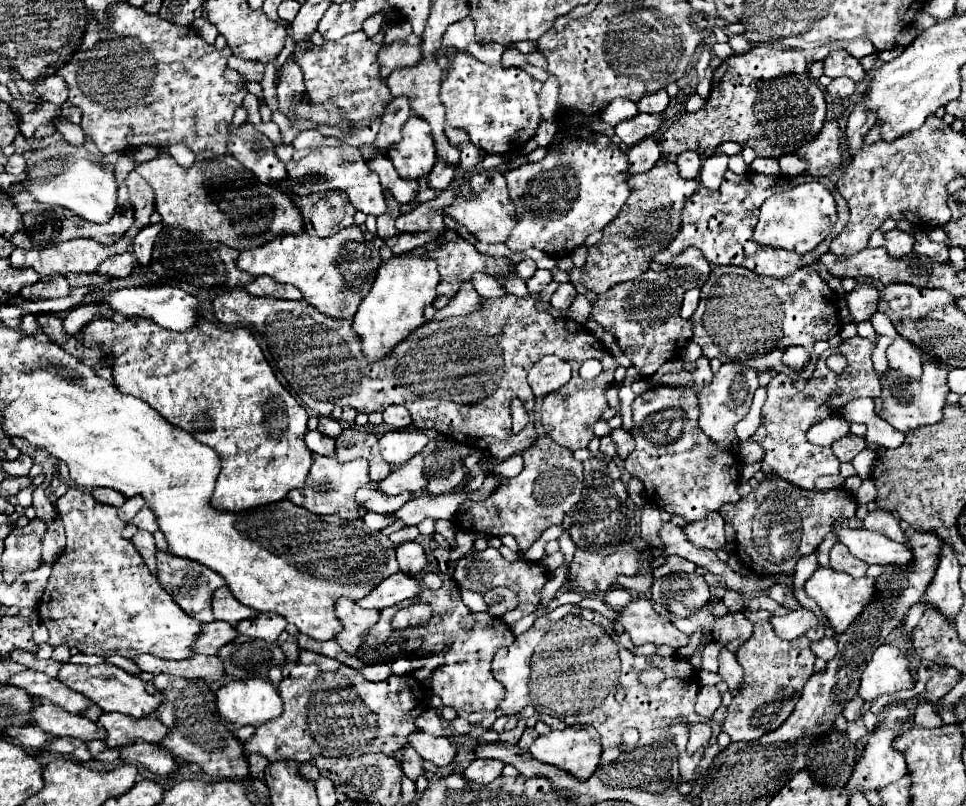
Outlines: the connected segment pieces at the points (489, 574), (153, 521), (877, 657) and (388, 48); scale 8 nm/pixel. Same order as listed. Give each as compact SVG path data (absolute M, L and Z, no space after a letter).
M487 547L485 551L471 553L471 555L463 557L463 559L459 559L459 561L455 561L453 579L459 583L461 589L471 589L471 591L477 591L477 593L485 593L485 591L495 589L495 587L507 587L507 589L515 591L517 597L519 597L519 605L513 611L505 613L505 617L501 617L511 627L521 617L525 617L525 615L529 615L529 613L533 613L537 609L539 591L545 585L545 581L549 579L549 573L547 573L547 567L541 561L533 563L533 561L527 561L527 559L519 557L519 561L509 563L509 561L505 561L501 557L501 553L497 549Z
M143 507L143 509L129 521L129 525L133 525L135 529L145 529L145 531L149 531L149 533L155 533L155 531L159 529L157 517L155 517L155 513L153 513L149 507Z
M881 645L873 653L861 675L859 697L863 701L873 701L879 695L897 693L903 689L913 689L913 671L911 659L893 645Z
M409 35L399 43L383 45L379 51L381 77L385 79L393 69L399 69L399 67L415 67L421 59L423 59L421 37L417 35Z

